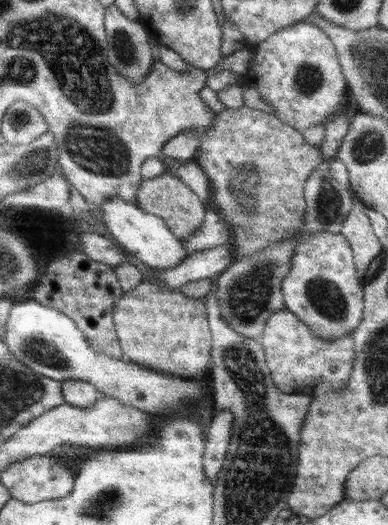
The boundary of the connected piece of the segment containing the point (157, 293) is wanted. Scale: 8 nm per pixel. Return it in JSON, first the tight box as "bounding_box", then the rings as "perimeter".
{"bounding_box":[113,280,212,378],"perimeter":[[[143,280],[139,286],[124,292],[113,310],[113,326],[123,354],[131,361],[150,366],[183,378],[197,378],[210,368],[212,337],[207,322],[204,299],[185,296],[180,290],[158,286],[153,281]]]}

